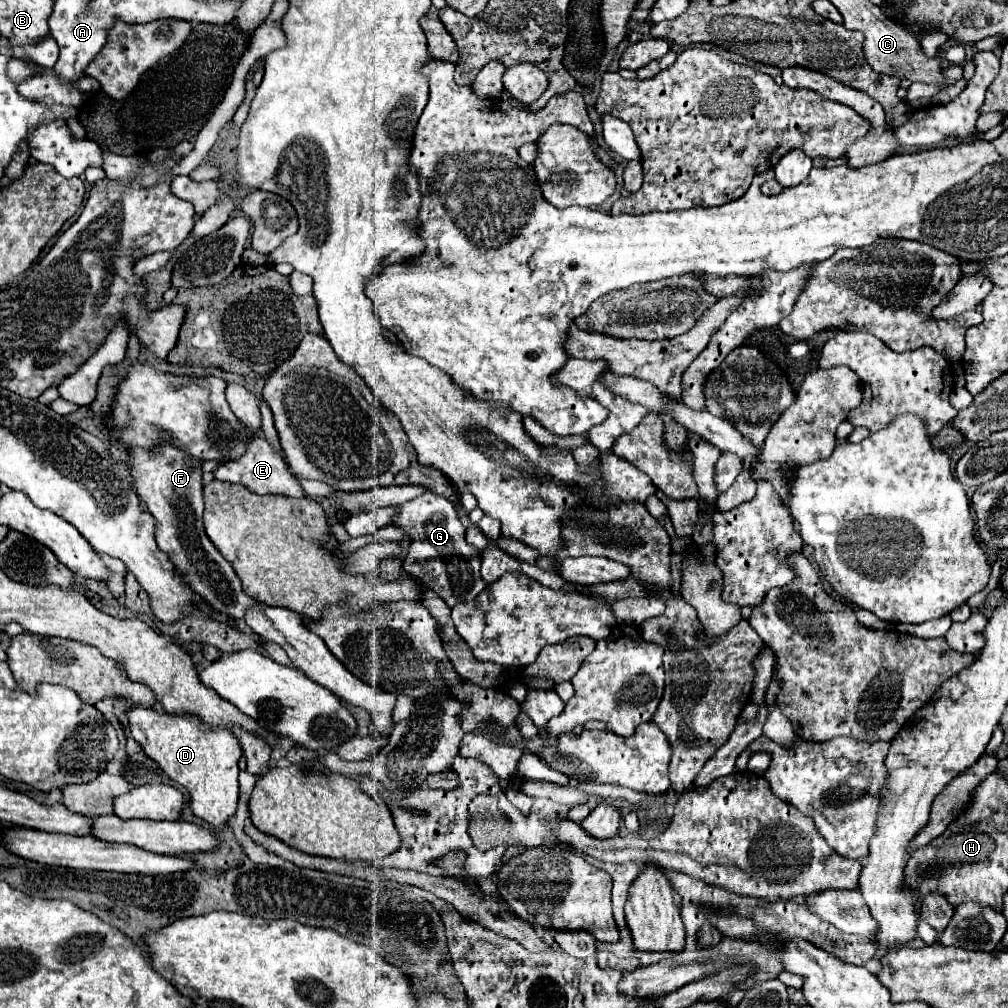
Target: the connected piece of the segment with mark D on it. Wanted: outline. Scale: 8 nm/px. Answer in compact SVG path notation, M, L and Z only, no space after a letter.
M134 708L128 710L128 718L132 738L170 780L188 790L192 814L216 828L224 828L238 806L238 760L242 758L238 738L228 730L202 732L198 718L190 714L172 716L162 708Z

